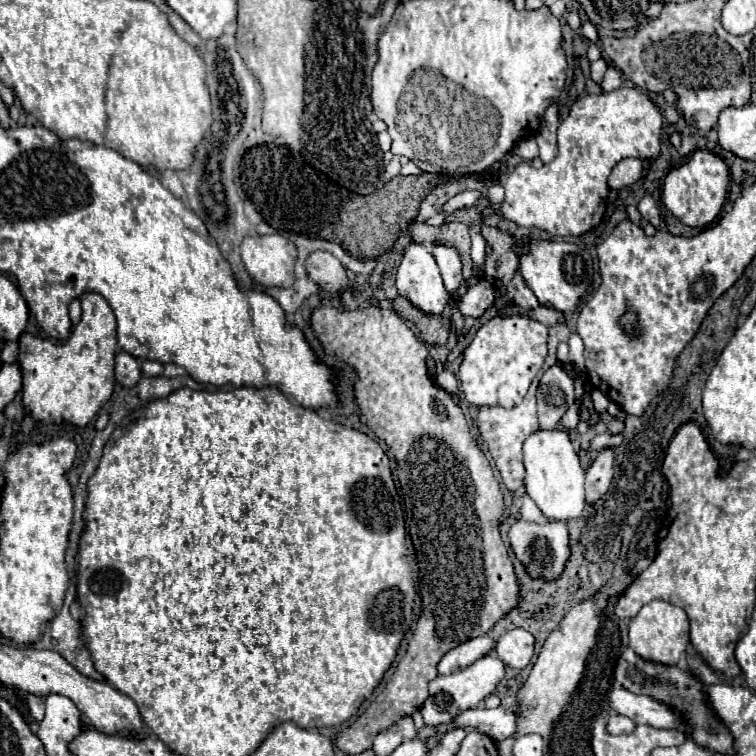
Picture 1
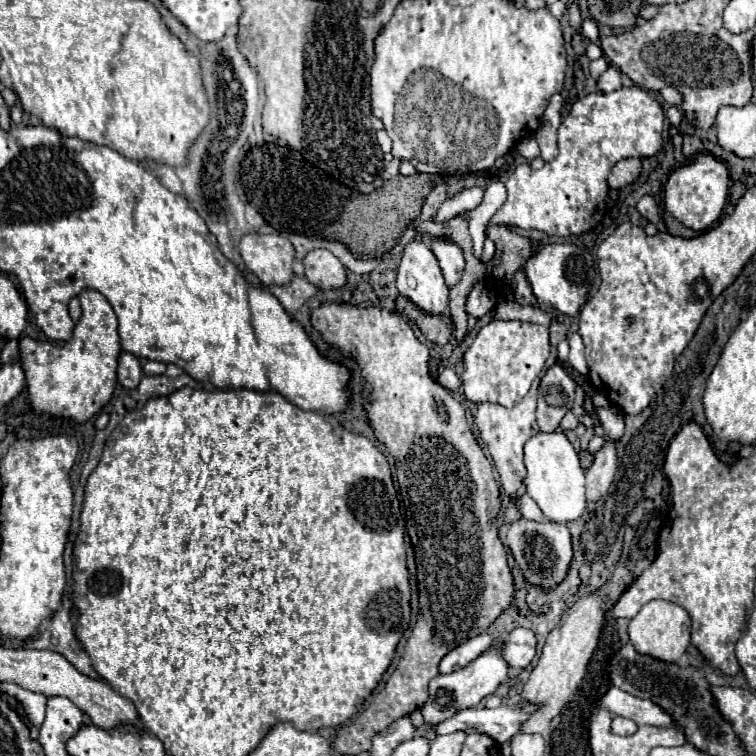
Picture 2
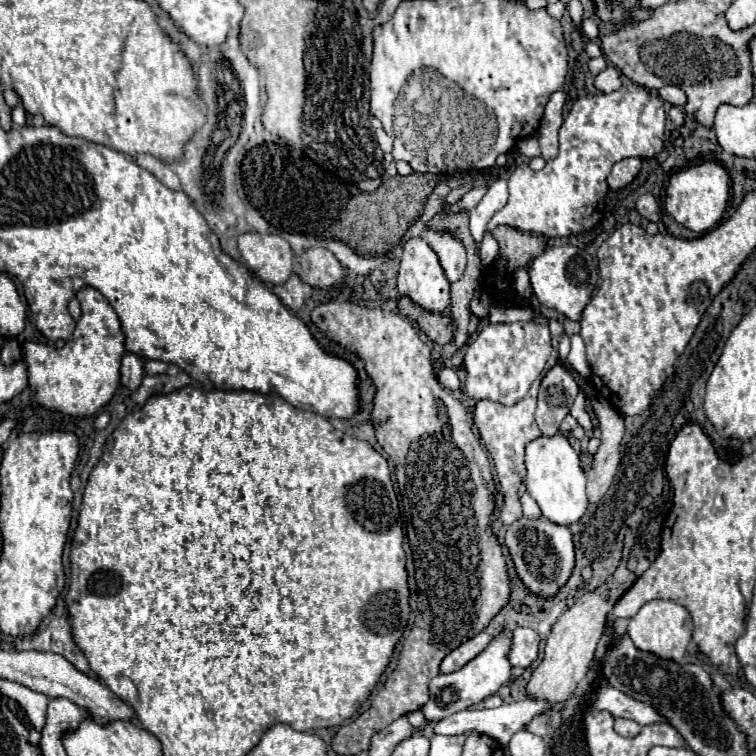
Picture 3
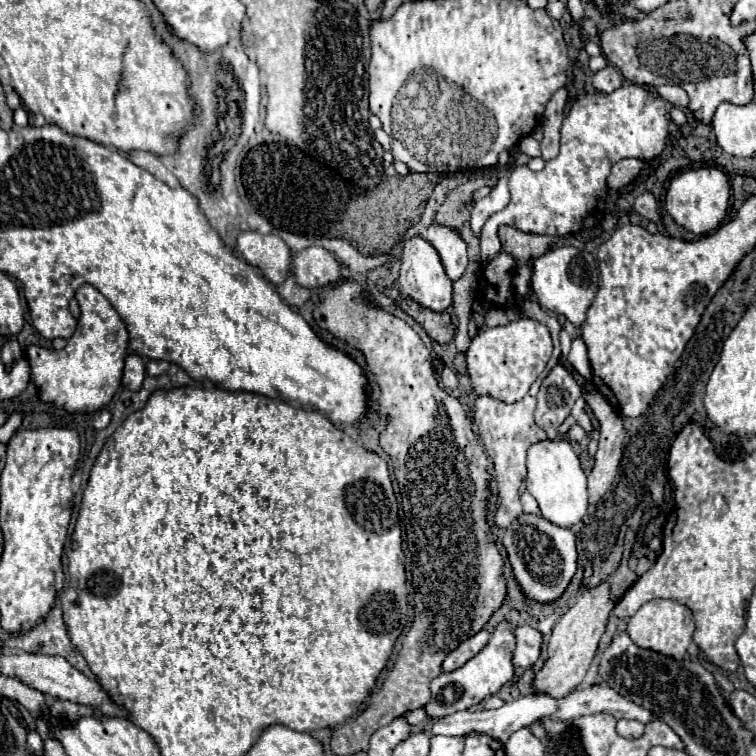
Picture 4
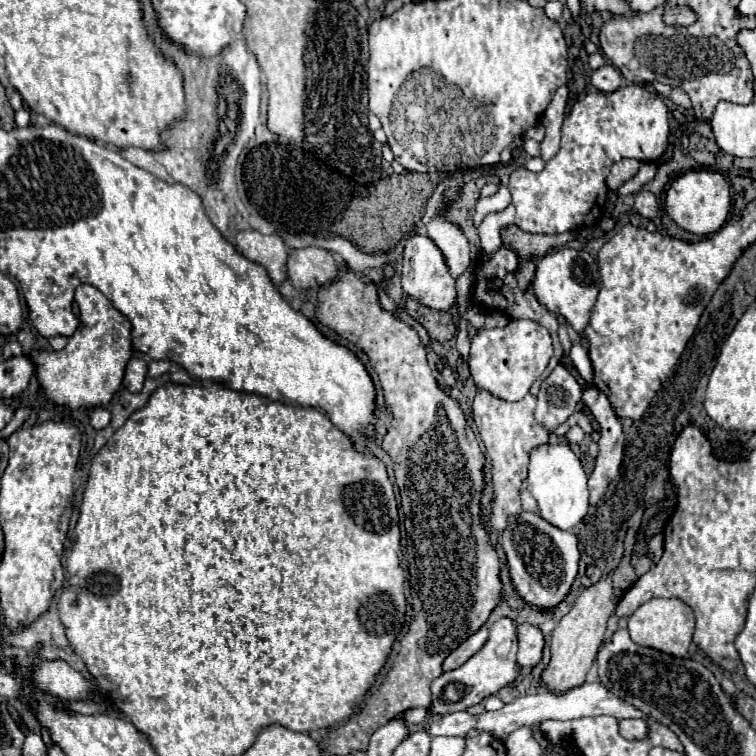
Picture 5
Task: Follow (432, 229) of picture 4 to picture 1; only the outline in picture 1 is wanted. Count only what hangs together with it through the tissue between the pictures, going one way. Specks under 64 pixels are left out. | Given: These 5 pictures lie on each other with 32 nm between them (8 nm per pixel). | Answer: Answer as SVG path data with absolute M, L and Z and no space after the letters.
M444 244L430 246L430 252L434 254L434 258L438 262L438 268L442 272L442 278L444 278L444 286L446 286L448 294L452 296L452 292L462 282L462 258L460 258L460 252L456 252L456 248L448 248Z

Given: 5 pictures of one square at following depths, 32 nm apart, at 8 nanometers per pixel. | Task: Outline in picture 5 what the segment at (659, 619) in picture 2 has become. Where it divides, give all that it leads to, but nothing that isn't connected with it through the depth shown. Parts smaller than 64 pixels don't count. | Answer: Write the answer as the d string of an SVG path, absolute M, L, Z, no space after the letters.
M652 598L644 602L628 620L630 638L640 646L650 646L654 650L684 658L688 654L688 646L692 642L696 618L688 604L678 598Z

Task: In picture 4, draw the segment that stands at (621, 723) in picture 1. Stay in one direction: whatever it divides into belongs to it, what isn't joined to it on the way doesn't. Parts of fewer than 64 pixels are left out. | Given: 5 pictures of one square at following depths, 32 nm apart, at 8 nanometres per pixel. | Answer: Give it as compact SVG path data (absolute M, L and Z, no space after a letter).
M618 720L616 730L624 738L636 738L644 734L644 724L640 724L638 720Z

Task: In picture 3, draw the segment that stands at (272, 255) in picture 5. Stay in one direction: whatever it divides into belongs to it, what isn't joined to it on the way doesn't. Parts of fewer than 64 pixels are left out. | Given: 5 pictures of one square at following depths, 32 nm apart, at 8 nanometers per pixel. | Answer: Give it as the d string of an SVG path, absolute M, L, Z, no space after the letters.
M246 232L238 240L238 250L266 284L284 284L292 274L294 252L278 233Z

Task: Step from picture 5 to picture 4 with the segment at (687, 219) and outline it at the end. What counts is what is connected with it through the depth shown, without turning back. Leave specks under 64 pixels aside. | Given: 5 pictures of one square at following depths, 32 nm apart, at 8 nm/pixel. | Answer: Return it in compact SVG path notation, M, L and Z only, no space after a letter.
M713 164L684 169L674 175L666 192L666 212L674 218L674 222L698 236L714 232L728 214L730 202L730 184L728 176Z

